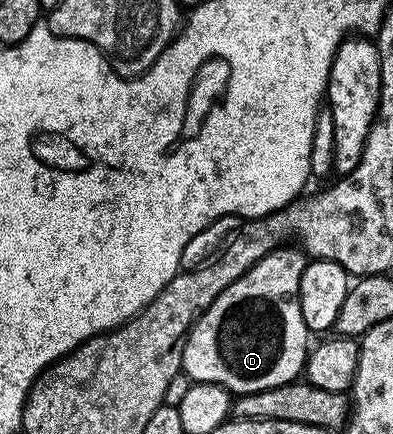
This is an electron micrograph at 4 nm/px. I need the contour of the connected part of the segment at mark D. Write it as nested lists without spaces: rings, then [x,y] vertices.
[[[297,246],[279,247],[277,251],[256,261],[256,265],[248,269],[248,273],[232,281],[232,285],[228,285],[228,289],[224,289],[224,293],[220,293],[216,301],[212,301],[209,309],[204,311],[190,328],[182,354],[182,371],[187,375],[187,380],[195,383],[215,383],[235,396],[295,382],[303,374],[308,354],[308,332],[298,300],[300,277],[307,262],[307,256]]]

